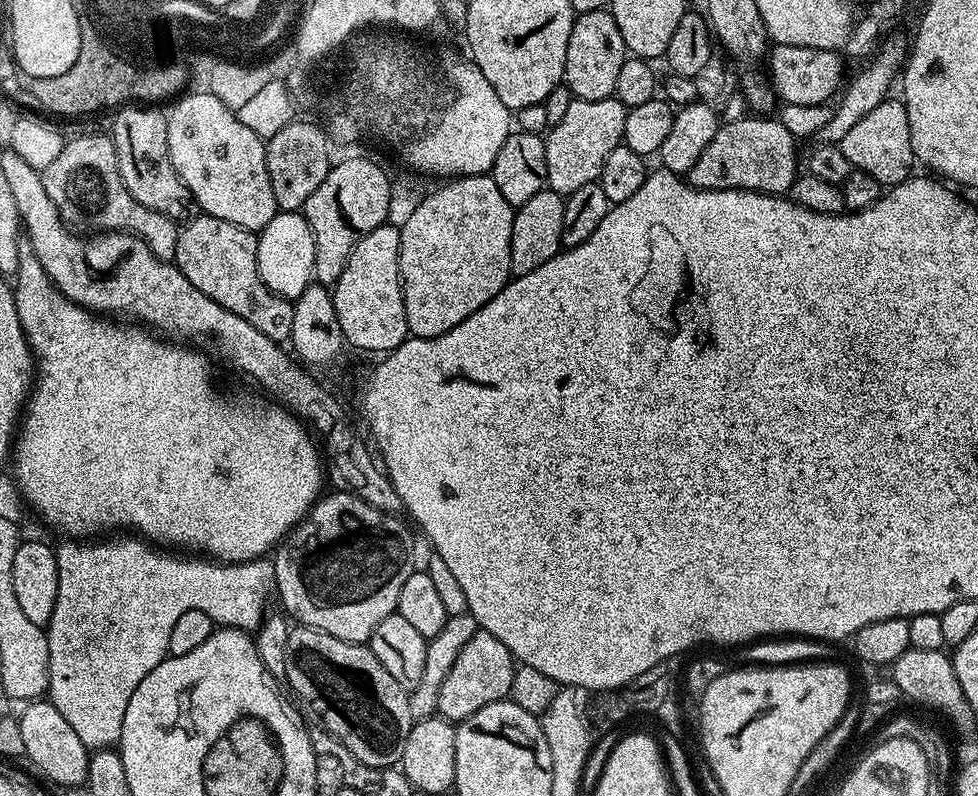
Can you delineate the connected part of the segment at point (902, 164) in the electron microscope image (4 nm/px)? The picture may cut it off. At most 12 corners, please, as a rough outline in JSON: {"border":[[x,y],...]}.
{"border":[[903,99],[882,101],[839,142],[882,186],[913,175]]}

